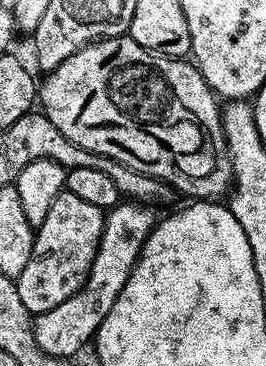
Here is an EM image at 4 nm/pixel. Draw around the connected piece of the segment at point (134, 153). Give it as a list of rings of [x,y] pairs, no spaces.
[[[128,34],[116,35],[110,39],[96,39],[93,43],[87,44],[79,53],[67,57],[63,65],[59,65],[54,71],[48,72],[39,83],[39,107],[44,111],[45,116],[75,145],[87,149],[91,153],[99,153],[103,157],[111,157],[131,169],[135,169],[144,175],[150,175],[156,179],[161,179],[169,184],[174,192],[190,195],[188,198],[193,201],[217,201],[230,190],[233,181],[233,170],[229,160],[229,150],[225,144],[225,134],[221,124],[221,107],[218,96],[207,85],[207,81],[202,77],[201,71],[192,62],[184,58],[172,59],[169,55],[159,55],[156,51],[149,51],[143,45],[139,45],[135,40],[129,38]]]

